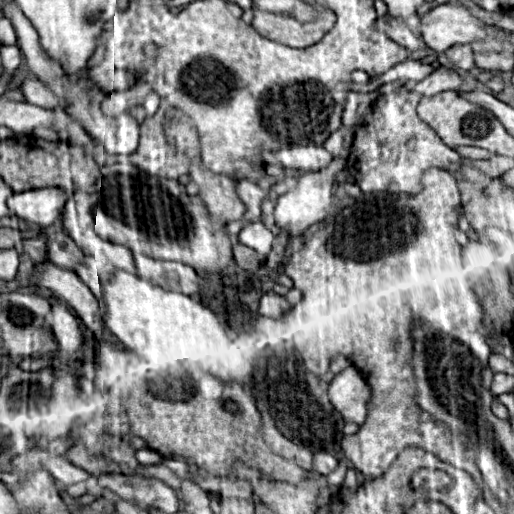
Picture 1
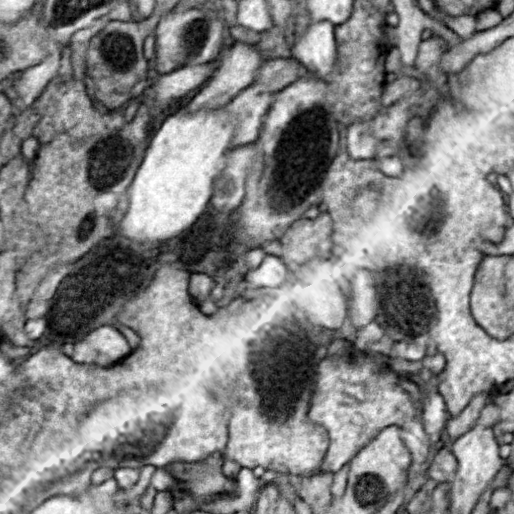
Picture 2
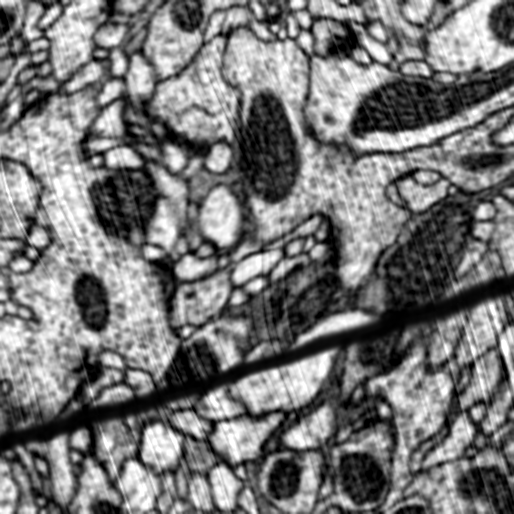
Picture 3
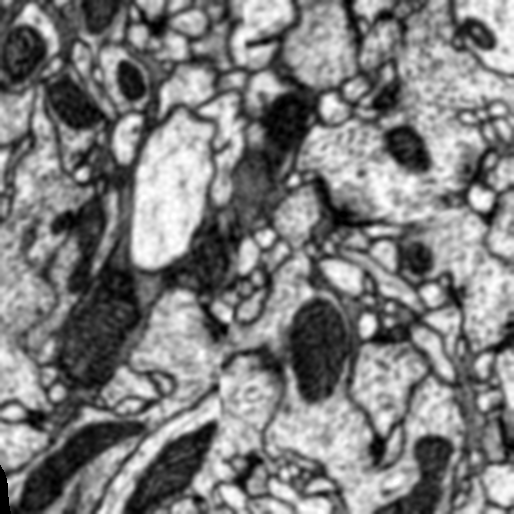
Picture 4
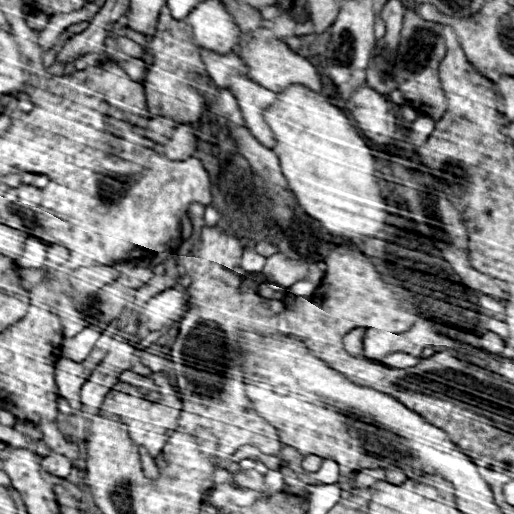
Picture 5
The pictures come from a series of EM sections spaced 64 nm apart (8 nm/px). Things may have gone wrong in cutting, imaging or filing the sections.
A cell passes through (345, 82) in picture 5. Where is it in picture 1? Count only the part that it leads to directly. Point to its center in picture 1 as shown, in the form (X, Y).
(22, 315)

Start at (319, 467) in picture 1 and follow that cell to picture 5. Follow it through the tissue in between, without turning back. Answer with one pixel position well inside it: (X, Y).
(490, 341)

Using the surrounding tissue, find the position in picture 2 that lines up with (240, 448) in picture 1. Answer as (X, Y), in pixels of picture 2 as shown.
(44, 237)

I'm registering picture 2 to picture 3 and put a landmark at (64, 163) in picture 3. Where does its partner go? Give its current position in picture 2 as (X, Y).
(455, 340)

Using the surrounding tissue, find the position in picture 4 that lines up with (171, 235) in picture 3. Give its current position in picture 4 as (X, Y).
(365, 250)

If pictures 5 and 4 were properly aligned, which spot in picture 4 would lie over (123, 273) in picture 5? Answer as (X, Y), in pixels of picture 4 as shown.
(377, 233)

